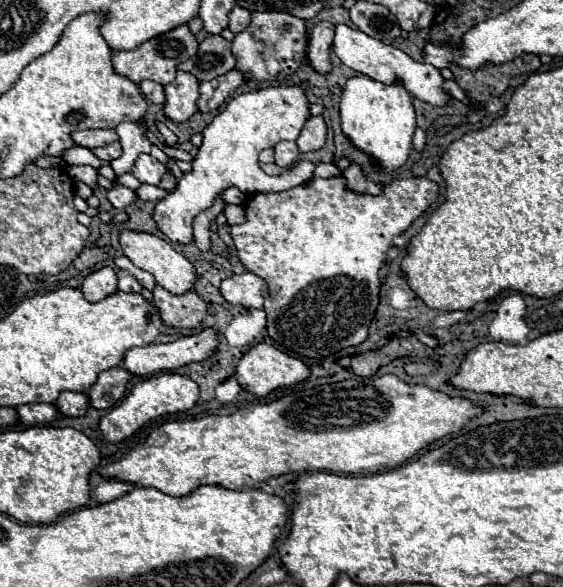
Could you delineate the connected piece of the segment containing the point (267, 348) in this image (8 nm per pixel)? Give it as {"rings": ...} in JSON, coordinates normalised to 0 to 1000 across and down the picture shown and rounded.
{"rings":[[[476,584],[451,588],[419,622],[419,649],[448,673],[472,676],[480,666],[540,649],[551,629]]]}

